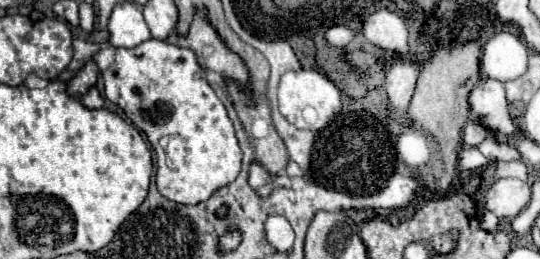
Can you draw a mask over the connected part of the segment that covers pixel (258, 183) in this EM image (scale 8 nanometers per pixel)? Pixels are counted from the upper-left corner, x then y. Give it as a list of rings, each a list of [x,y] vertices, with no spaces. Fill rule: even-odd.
[[[252,162],[250,168],[248,168],[248,184],[254,188],[254,192],[256,192],[260,198],[270,196],[270,192],[272,192],[274,188],[278,188],[278,186],[288,188],[286,182],[288,182],[288,186],[290,186],[290,178],[288,178],[286,174],[274,176],[274,174],[266,172],[266,168],[262,168],[262,164],[258,164],[258,162]]]

